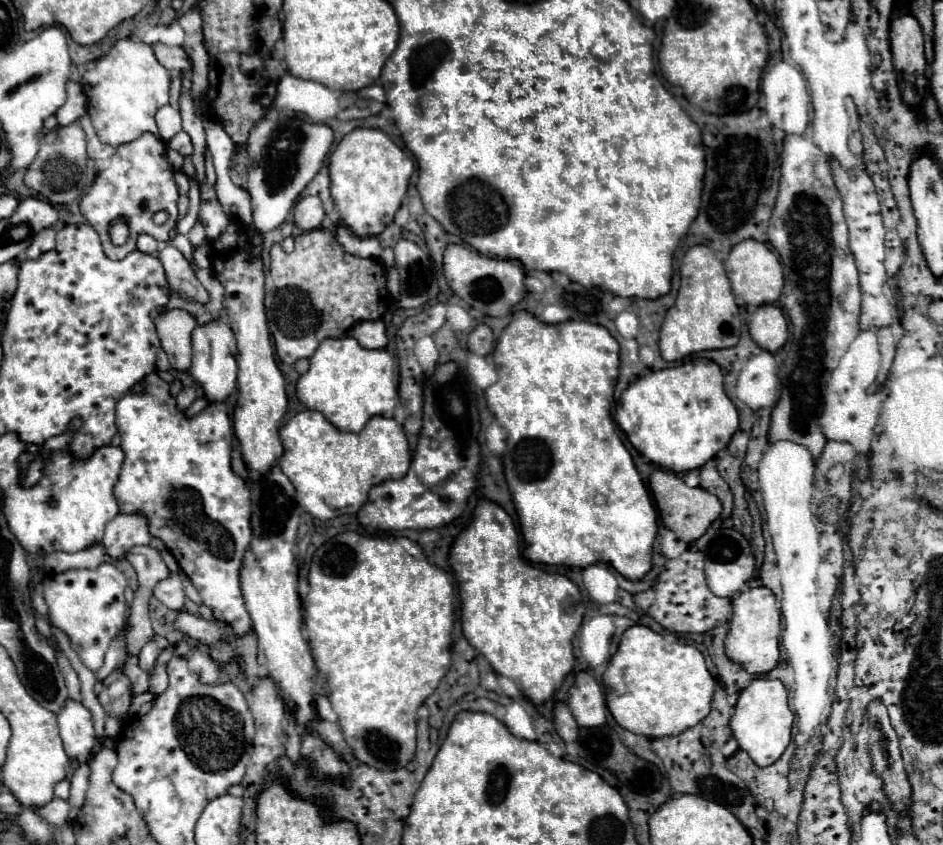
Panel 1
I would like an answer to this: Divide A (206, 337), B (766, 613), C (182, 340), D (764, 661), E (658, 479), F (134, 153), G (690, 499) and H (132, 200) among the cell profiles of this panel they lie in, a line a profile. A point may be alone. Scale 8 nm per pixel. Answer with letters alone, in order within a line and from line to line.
A
B D
C
E G
F H

